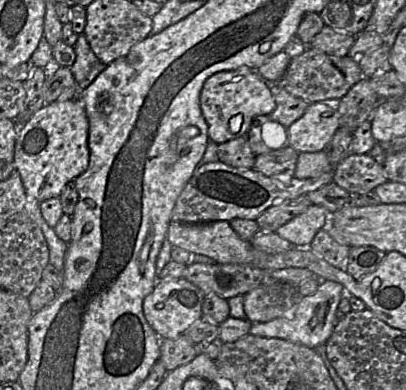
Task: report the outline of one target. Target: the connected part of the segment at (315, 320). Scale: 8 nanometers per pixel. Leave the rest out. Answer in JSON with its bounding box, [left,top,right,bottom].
[249,280,347,349]

